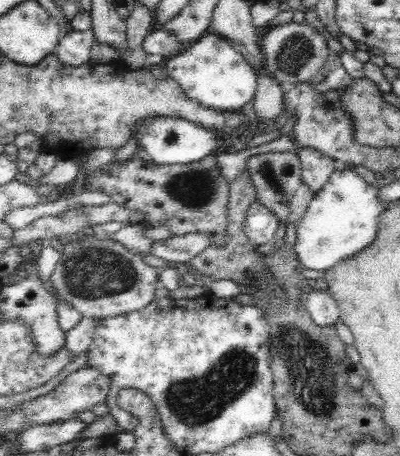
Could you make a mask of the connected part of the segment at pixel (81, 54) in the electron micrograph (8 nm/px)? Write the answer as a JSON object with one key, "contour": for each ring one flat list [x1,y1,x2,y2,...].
{"contour":[[93,29,85,32,67,32,53,50,53,54,65,65,80,65,89,61,92,46,96,43]]}

